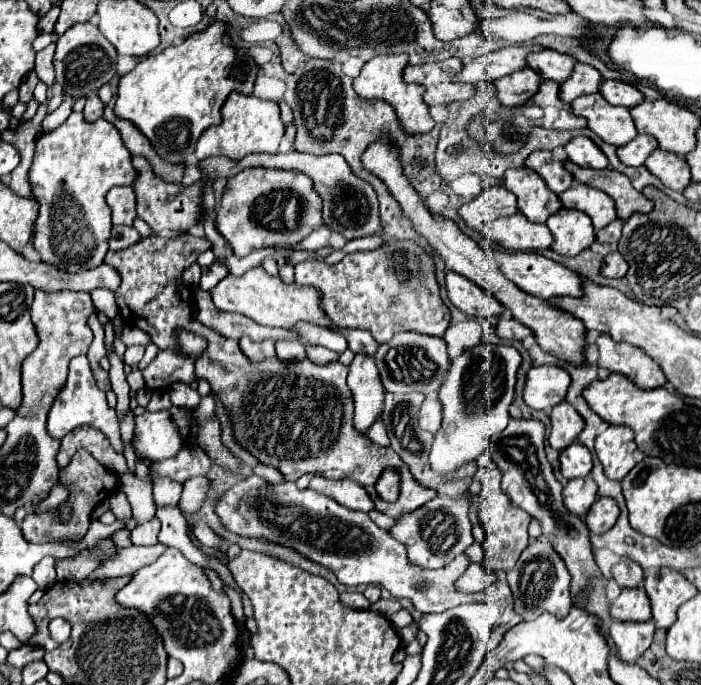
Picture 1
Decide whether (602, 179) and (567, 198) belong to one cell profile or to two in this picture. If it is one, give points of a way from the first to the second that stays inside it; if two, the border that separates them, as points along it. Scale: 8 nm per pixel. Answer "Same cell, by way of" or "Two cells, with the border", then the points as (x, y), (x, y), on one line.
Two cells, with the border (575, 181), (587, 184), (592, 188), (597, 188), (599, 191), (611, 196), (611, 199), (614, 199), (615, 202), (617, 219)

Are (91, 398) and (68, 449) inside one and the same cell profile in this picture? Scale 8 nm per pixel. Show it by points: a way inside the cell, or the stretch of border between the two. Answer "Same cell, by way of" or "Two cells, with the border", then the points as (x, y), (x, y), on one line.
Two cells, with the border (61, 439), (68, 432), (74, 430), (74, 428), (78, 428), (78, 426), (90, 425), (101, 430), (109, 438), (110, 444), (116, 452), (122, 452)

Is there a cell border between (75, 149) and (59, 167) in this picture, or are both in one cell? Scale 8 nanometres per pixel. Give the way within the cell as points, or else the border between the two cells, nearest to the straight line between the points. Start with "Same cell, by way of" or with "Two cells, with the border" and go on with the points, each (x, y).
Same cell, by way of (68, 159)

